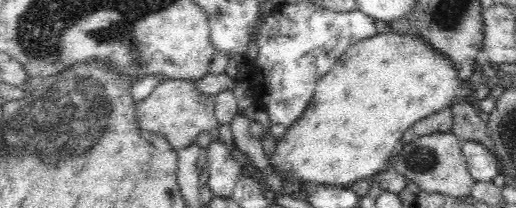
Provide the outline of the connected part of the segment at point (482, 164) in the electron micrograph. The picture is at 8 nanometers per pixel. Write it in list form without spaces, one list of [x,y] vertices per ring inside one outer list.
[[[466,141],[461,151],[467,160],[467,170],[475,181],[492,182],[499,174],[497,160],[483,144],[477,141]]]

